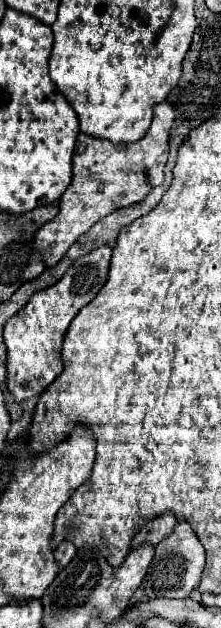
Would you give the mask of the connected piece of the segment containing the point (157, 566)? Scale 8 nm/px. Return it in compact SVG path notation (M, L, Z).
M187 520L177 522L173 534L169 534L161 544L157 544L155 558L147 572L145 582L145 594L149 598L187 598L191 590L199 584L201 572L205 566L205 550L201 546L201 540L193 532L191 524Z

